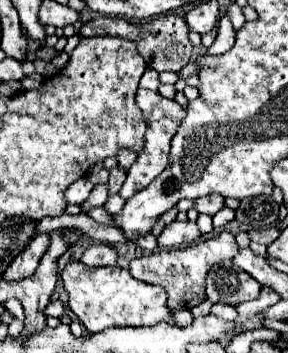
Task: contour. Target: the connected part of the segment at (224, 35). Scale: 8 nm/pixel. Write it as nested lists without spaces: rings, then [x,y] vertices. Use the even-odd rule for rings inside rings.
[[[223,16],[221,22],[219,22],[217,38],[215,38],[215,42],[207,48],[207,54],[211,54],[211,56],[223,54],[223,52],[227,52],[233,44],[235,44],[235,30],[233,30],[230,20],[227,20],[227,18]]]

